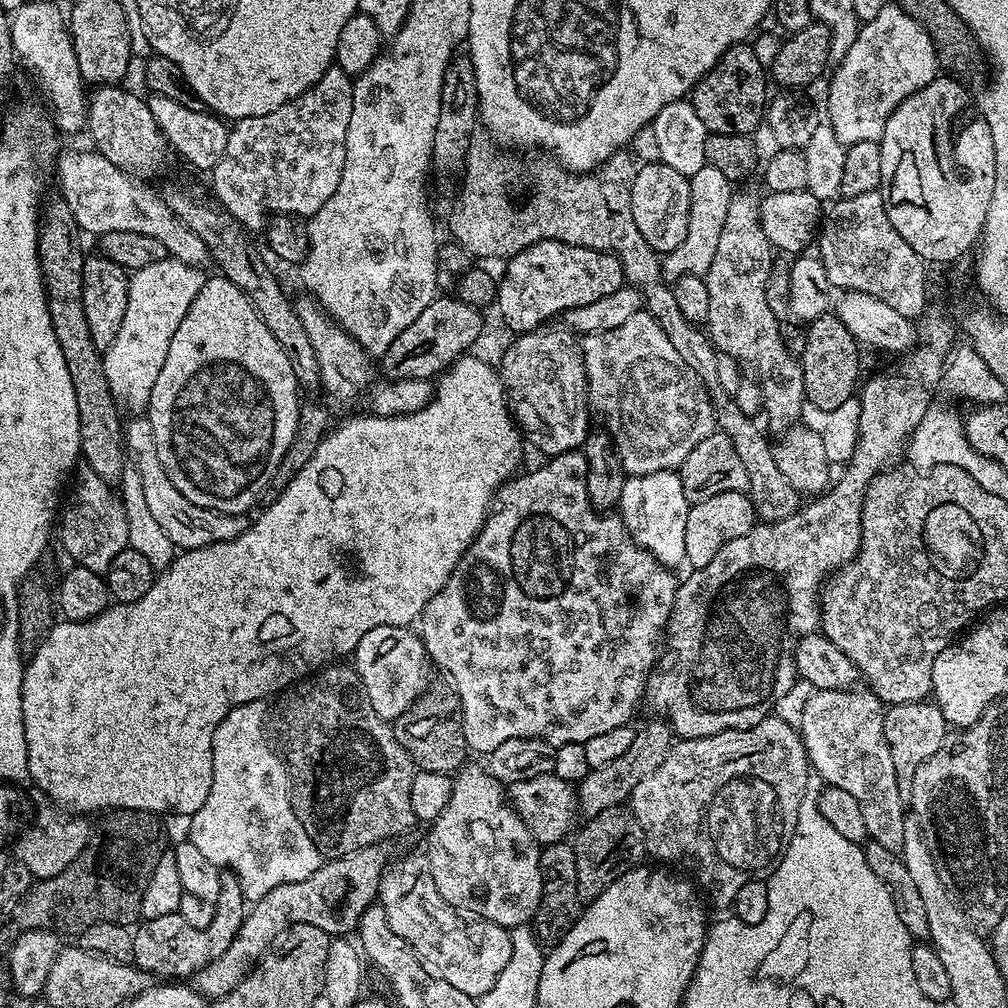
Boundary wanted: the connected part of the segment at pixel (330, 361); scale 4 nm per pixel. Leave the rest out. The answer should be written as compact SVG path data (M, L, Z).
M304 294L300 301L295 301L294 307L302 322L302 330L306 330L306 338L310 338L310 346L314 346L314 358L318 358L323 391L328 391L340 400L348 400L351 396L366 391L372 380L372 368L374 372L373 361L372 364L368 361L369 353L366 349L345 328L341 328L311 295Z

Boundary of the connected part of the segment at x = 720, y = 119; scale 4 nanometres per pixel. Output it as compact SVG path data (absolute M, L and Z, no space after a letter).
M745 42L728 48L726 54L718 58L715 66L696 83L690 99L709 133L752 136L766 116L764 95L768 92L768 84L770 80L766 75L766 65L758 62L758 54L754 54L751 43Z

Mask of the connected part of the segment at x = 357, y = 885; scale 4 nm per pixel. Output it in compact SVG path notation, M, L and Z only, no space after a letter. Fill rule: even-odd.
M379 847L359 848L345 856L338 856L321 863L310 878L302 882L288 882L270 890L261 900L247 909L234 942L214 962L196 973L194 987L208 998L225 996L238 982L252 971L254 965L269 951L276 939L287 933L290 925L318 926L327 936L344 938L357 931L365 910L377 903L380 895L380 878L386 871L384 856Z

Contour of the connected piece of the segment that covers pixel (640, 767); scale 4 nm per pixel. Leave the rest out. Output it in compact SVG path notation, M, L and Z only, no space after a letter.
M652 718L648 725L637 731L634 742L626 749L626 754L606 762L606 766L598 766L586 774L584 780L578 784L578 812L581 817L591 818L602 814L602 810L621 807L631 797L634 786L642 782L642 778L658 770L666 758L666 754L674 743L674 733L667 720Z

